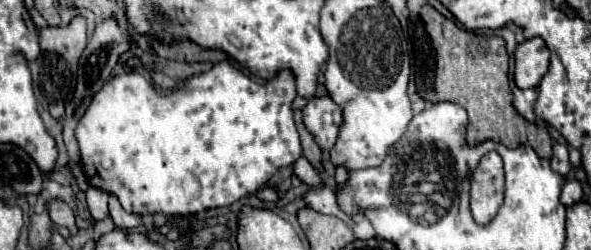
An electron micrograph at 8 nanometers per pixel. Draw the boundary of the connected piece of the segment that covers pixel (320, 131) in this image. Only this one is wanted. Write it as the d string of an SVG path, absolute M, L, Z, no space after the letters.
M320 96L310 98L302 112L304 124L314 134L318 146L322 150L330 150L342 126L342 108L330 96Z

